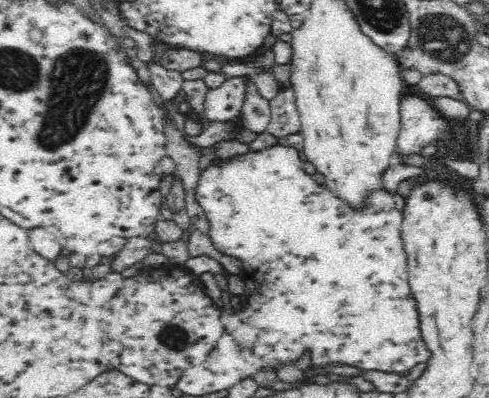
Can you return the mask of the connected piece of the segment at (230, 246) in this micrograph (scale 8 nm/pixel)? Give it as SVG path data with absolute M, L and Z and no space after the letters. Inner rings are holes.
M278 143L207 167L200 173L195 188L196 200L208 219L208 235L213 245L222 254L242 260L246 278L258 282L258 294L254 294L254 282L248 282L250 290L240 295L242 308L230 314L258 328L260 338L264 336L264 342L270 344L268 352L264 352L264 342L252 346L258 366L256 372L260 368L272 370L278 362L290 364L290 360L312 356L312 352L316 352L314 362L318 366L324 362L348 362L364 370L376 368L384 372L404 372L410 366L426 362L430 352L420 338L416 304L406 276L407 256L400 234L402 209L396 208L402 204L401 200L381 190L373 197L374 202L364 206L360 214L348 214L348 210L340 210L335 194L328 189L320 190L320 185L302 169L303 163L296 148ZM280 278L284 278L284 286L278 286Z

